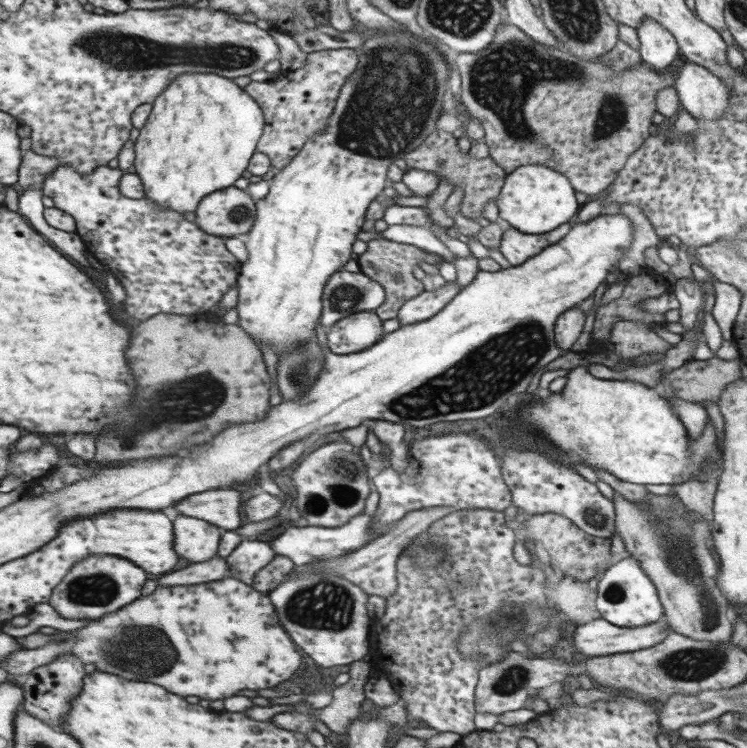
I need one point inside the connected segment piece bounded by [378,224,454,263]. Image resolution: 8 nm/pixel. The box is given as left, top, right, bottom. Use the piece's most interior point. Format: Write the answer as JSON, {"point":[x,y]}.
{"point":[423,238]}

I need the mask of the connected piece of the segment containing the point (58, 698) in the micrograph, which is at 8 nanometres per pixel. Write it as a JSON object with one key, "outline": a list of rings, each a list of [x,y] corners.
{"outline":[[[73,653],[62,654],[58,660],[49,665],[39,666],[33,673],[24,676],[25,701],[22,708],[38,719],[42,719],[43,722],[50,723],[55,729],[63,730],[65,720],[73,706],[73,700],[77,700],[83,691],[86,676],[85,663],[82,662],[81,658]]]}

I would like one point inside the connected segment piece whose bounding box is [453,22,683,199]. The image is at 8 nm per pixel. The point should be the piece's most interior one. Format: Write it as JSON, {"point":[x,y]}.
{"point":[537,105]}

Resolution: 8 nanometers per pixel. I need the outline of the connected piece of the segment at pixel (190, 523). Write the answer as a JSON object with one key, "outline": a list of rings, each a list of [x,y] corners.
{"outline":[[[179,516],[175,520],[175,536],[179,546],[179,556],[191,562],[205,562],[217,556],[221,530],[199,518]]]}

